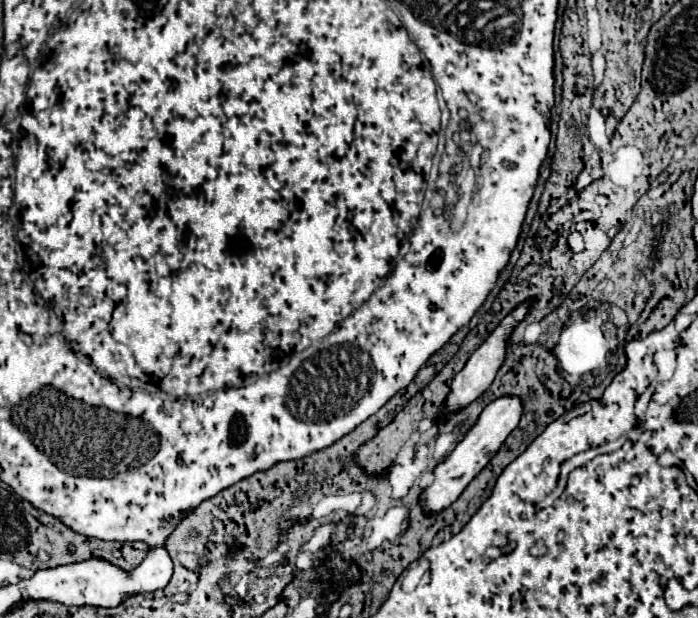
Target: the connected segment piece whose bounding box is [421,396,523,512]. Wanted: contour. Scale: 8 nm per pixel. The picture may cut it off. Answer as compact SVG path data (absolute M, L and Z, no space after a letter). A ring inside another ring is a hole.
M501 396L485 406L479 420L469 428L465 438L443 460L443 464L435 466L435 470L433 470L435 482L431 486L427 486L425 492L421 494L427 512L439 512L443 508L449 508L461 496L461 492L467 488L467 484L489 464L489 460L497 454L497 450L505 442L505 438L517 428L521 414L523 414L523 404L521 404L519 396Z

